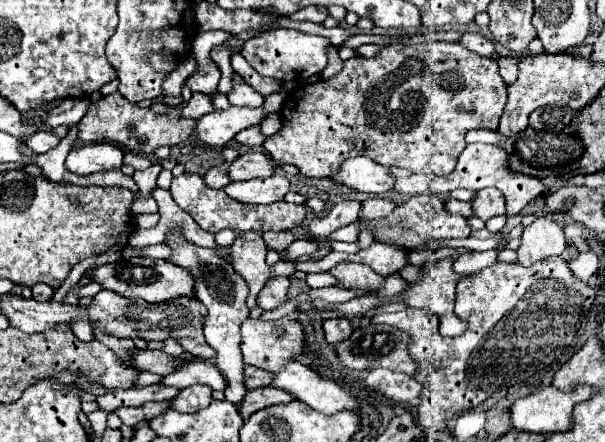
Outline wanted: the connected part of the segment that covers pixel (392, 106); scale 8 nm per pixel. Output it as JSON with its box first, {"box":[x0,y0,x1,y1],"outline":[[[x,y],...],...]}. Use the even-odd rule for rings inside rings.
{"box":[262,42,506,178],"outline":[[[450,42],[392,44],[382,46],[376,58],[354,56],[346,60],[344,68],[328,80],[292,88],[280,110],[284,122],[282,128],[266,138],[262,146],[278,164],[294,164],[300,168],[300,174],[310,178],[328,178],[340,170],[342,162],[356,156],[366,156],[382,166],[398,166],[412,172],[432,172],[444,176],[454,170],[466,142],[500,144],[498,132],[468,130],[498,130],[504,106],[506,82],[498,74],[498,62],[494,58],[482,58],[464,46]]]}

